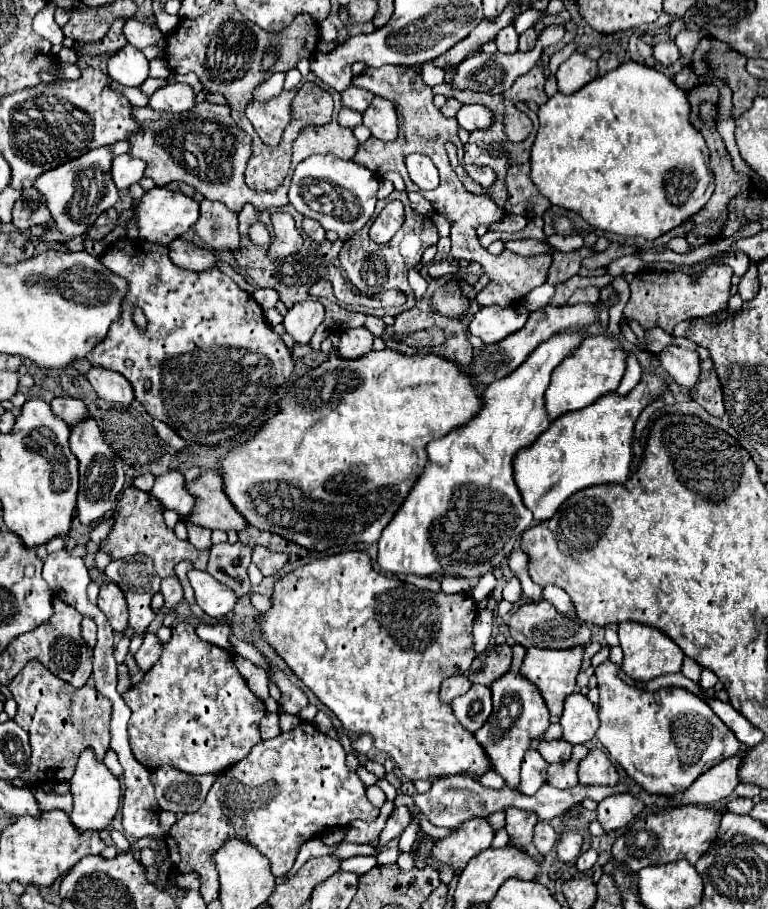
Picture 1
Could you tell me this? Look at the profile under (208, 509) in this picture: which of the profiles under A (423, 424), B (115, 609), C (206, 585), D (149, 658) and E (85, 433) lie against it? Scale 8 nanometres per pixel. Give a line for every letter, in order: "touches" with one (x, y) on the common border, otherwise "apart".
A: touches (229, 499)
B: apart
C: apart
D: apart
E: apart

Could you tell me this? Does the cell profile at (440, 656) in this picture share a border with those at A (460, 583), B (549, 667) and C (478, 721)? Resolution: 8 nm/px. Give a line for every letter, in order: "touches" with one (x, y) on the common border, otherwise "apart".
A: touches (454, 593)
B: apart
C: touches (459, 721)

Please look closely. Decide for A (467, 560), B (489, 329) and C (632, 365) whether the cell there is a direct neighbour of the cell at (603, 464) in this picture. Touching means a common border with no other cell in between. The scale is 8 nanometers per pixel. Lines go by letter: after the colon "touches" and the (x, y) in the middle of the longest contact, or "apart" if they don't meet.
A: touches (513, 474)
B: apart
C: touches (631, 390)

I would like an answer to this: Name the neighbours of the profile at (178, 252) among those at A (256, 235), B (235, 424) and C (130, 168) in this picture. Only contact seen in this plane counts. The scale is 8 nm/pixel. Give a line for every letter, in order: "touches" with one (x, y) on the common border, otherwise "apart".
A: apart
B: touches (184, 267)
C: apart

